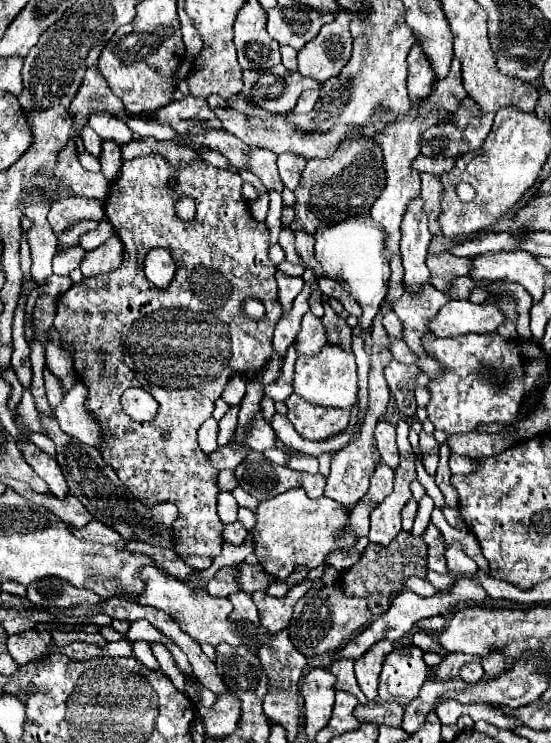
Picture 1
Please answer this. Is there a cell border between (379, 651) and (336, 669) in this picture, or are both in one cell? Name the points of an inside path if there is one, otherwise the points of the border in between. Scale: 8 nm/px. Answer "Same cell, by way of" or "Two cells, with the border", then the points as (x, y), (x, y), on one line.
Two cells, with the border (354, 661), (354, 671), (357, 682), (359, 683), (359, 688), (361, 689), (361, 692), (367, 697), (368, 701)

